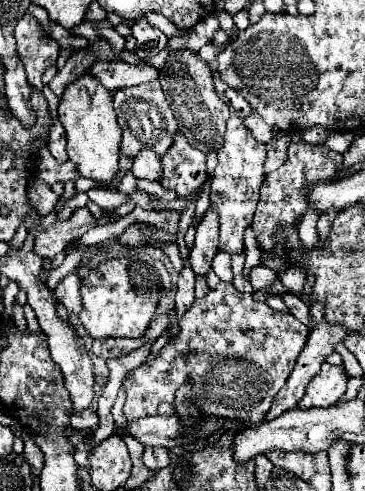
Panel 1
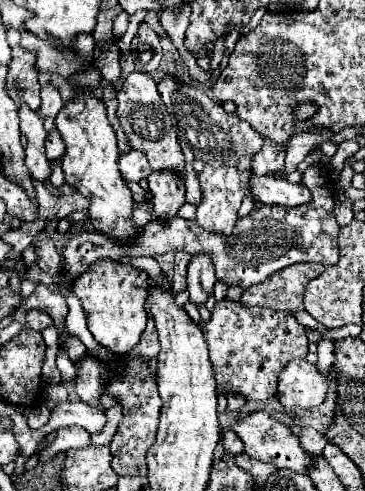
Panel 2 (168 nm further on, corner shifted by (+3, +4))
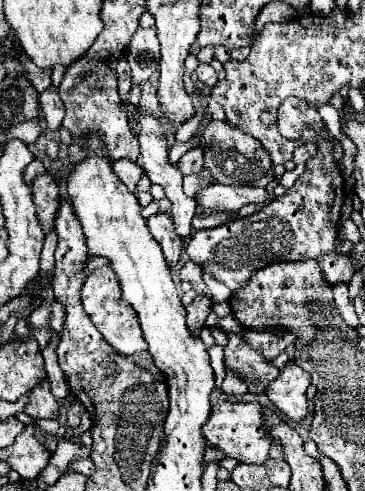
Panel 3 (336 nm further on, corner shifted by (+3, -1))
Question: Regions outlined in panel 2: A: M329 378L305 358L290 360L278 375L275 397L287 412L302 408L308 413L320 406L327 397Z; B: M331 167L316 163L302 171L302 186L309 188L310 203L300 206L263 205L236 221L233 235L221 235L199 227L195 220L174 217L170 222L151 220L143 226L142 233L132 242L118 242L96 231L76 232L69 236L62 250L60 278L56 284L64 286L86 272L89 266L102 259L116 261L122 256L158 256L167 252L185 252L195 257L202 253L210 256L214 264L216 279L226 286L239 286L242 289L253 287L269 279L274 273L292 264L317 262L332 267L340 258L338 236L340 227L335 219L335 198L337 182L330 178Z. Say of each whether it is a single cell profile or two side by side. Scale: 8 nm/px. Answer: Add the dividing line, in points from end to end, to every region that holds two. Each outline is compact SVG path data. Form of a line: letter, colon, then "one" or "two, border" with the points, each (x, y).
A: one
B: one

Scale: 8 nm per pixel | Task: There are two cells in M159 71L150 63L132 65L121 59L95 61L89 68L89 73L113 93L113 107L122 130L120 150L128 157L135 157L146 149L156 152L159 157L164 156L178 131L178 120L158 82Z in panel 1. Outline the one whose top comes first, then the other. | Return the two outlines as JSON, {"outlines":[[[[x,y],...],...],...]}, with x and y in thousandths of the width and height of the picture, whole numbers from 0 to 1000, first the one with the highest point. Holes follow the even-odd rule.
{"outlines":[[[[332,120],[260,124],[244,138],[244,149],[307,189],[332,179],[419,169],[433,163],[436,145],[411,128],[362,132]]],[[[433,163],[405,173],[332,179],[310,189],[310,218],[334,265],[329,305],[351,320],[370,320],[386,305],[408,303],[436,320],[455,314],[488,267],[488,244]]]]}

